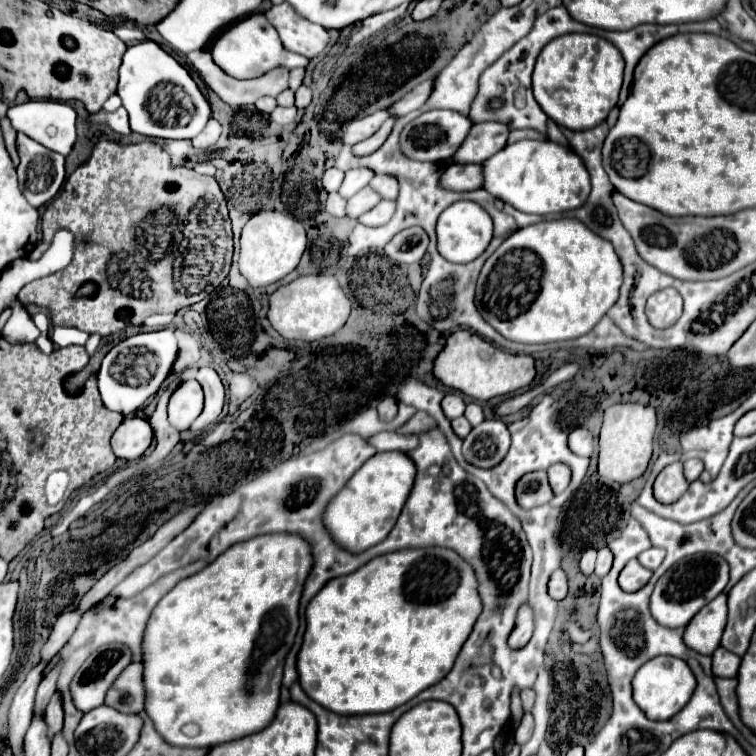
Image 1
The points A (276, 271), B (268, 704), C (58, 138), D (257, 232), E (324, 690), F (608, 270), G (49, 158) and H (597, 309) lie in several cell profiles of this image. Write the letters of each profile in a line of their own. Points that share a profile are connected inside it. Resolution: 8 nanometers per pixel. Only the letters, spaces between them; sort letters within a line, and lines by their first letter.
A D
B
C
E
F H
G

